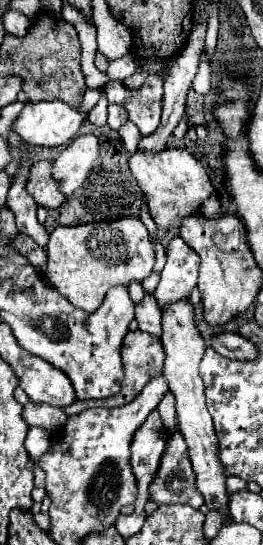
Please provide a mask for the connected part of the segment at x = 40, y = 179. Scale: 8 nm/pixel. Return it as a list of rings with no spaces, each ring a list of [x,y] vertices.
[[[50,159],[34,163],[30,169],[30,179],[26,187],[28,193],[36,199],[36,203],[48,209],[56,209],[66,201],[64,193],[60,191],[58,181],[52,177],[52,163],[54,161]]]

